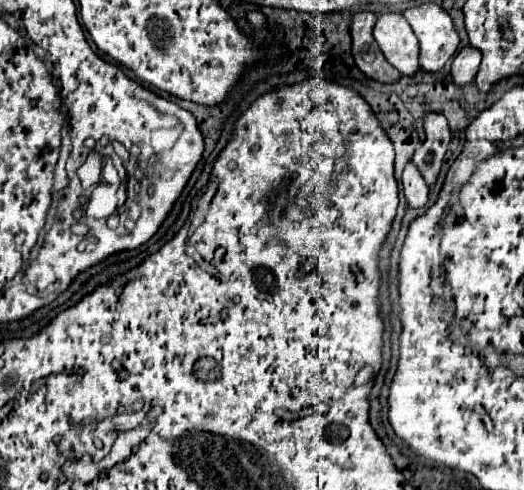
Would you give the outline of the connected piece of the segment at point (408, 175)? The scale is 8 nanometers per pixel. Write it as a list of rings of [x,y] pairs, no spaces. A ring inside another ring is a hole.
[[[407,163],[403,171],[403,193],[411,209],[421,209],[429,201],[429,187],[413,163]]]

